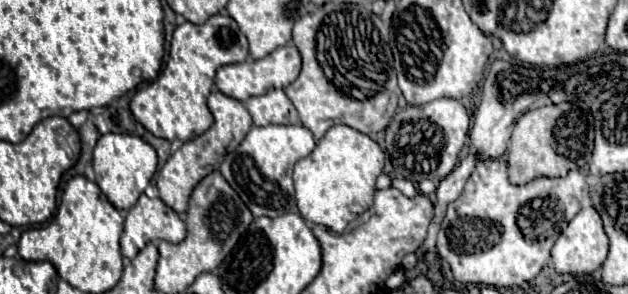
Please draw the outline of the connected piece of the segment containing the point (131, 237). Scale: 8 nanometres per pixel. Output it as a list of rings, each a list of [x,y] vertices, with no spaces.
[[[146,194],[128,210],[124,220],[124,232],[120,238],[122,256],[134,258],[144,244],[166,240],[178,244],[186,238],[184,220],[168,208],[160,198],[150,200]]]

